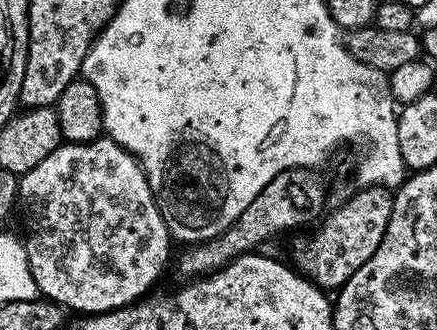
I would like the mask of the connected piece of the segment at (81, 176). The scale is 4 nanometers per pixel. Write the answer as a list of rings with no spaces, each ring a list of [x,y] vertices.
[[[109,138],[92,140],[88,144],[61,143],[60,147],[46,154],[46,158],[38,162],[38,166],[34,166],[29,172],[19,177],[18,204],[21,209],[24,207],[24,249],[26,258],[30,262],[30,274],[34,274],[34,282],[38,286],[40,296],[53,304],[60,305],[65,310],[73,308],[76,314],[95,314],[109,312],[115,308],[125,308],[127,304],[133,304],[145,294],[151,293],[156,279],[163,274],[164,267],[168,264],[168,251],[174,247],[174,241],[158,210],[156,197],[152,195],[148,178],[140,166],[139,159]]]

